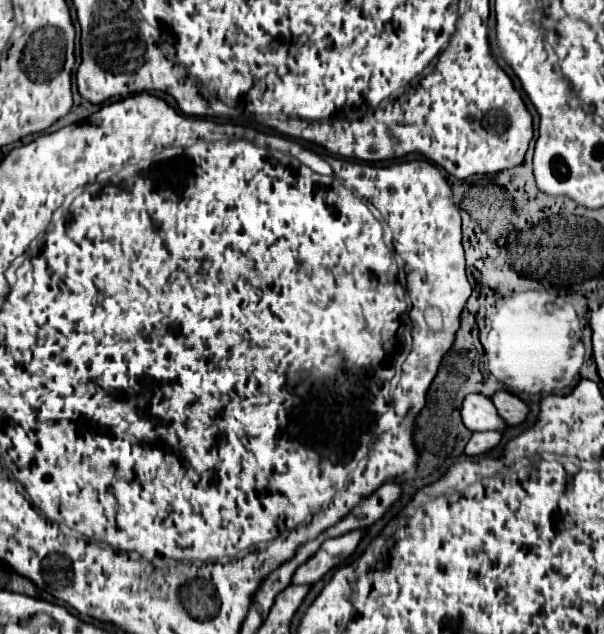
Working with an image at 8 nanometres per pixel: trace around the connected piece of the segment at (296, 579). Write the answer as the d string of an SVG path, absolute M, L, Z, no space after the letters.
M351 530L343 536L325 540L319 550L297 568L297 572L293 574L293 584L315 584L317 580L321 580L331 568L335 568L355 552L361 536L363 530Z

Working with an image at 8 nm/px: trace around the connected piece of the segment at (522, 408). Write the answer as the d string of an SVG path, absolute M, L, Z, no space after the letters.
M499 390L491 396L499 416L505 420L505 424L511 424L511 426L517 426L525 420L529 408L525 402L521 402L515 394L509 394L507 390Z

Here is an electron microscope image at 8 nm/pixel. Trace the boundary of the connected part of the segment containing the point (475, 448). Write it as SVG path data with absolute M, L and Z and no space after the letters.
M487 430L487 432L473 432L467 446L465 446L465 454L467 456L479 456L491 448L495 448L501 440L501 434L495 430Z

